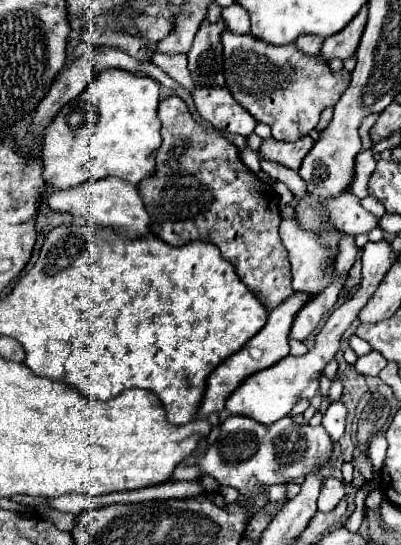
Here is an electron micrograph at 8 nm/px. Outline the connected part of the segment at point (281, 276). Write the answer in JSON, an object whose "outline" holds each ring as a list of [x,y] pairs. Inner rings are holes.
{"outline":[[[169,95],[159,103],[159,117],[161,117],[161,135],[163,145],[157,153],[157,171],[151,179],[139,185],[141,197],[145,201],[147,211],[151,213],[151,231],[153,235],[161,237],[169,245],[185,245],[191,241],[203,241],[203,231],[207,231],[207,241],[221,249],[221,255],[237,269],[241,281],[261,299],[261,303],[271,311],[283,299],[293,295],[291,291],[291,273],[289,273],[289,259],[287,249],[279,237],[279,197],[273,185],[261,181],[255,173],[251,173],[239,157],[239,149],[233,145],[229,137],[221,131],[203,129],[191,115],[187,103],[177,97]]]}

